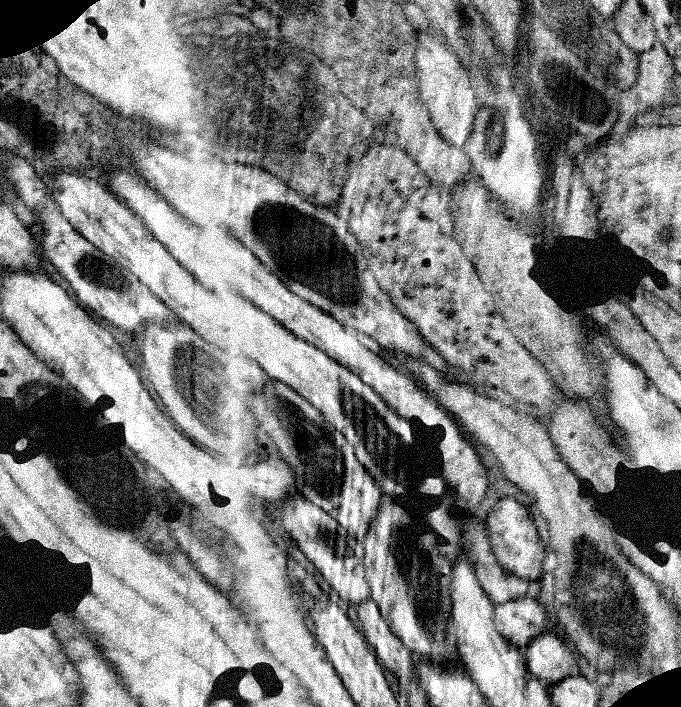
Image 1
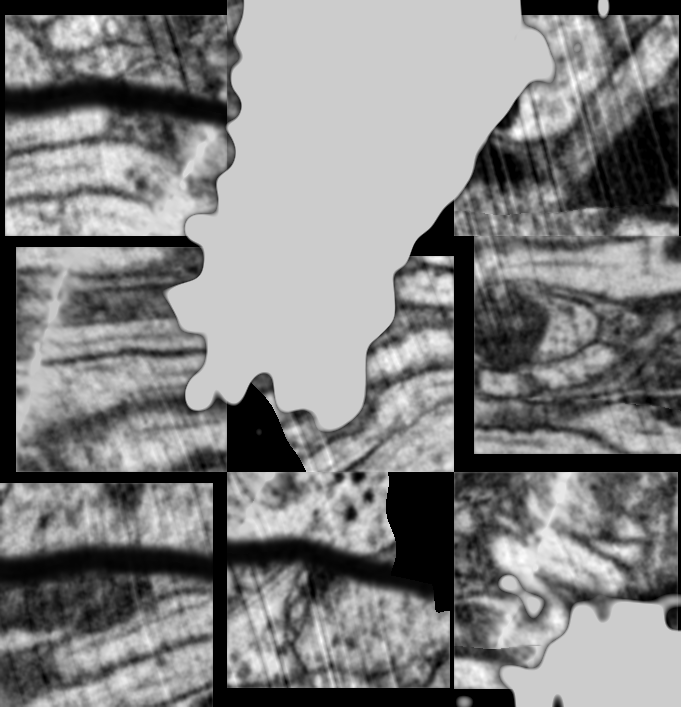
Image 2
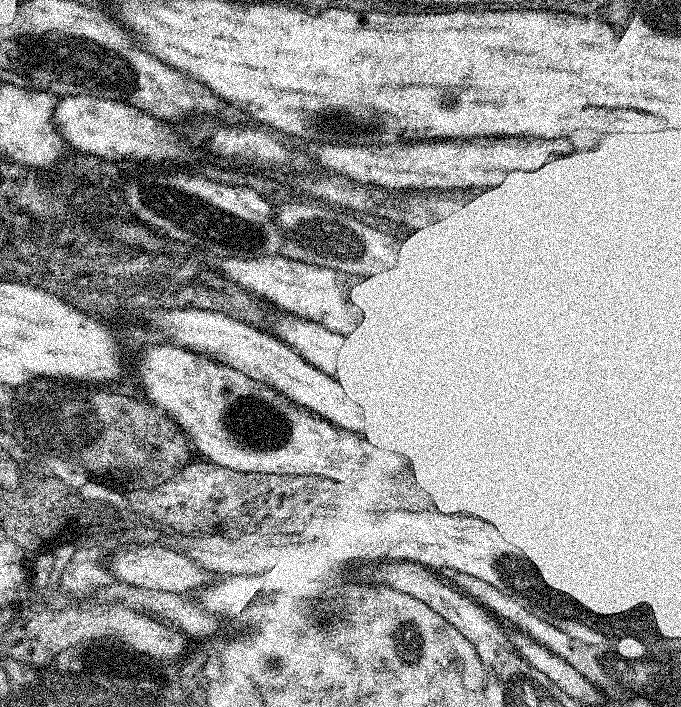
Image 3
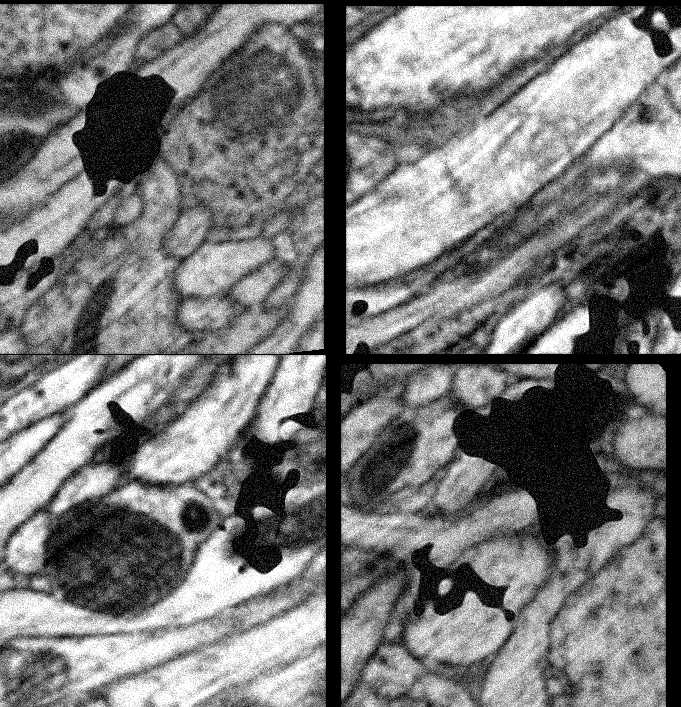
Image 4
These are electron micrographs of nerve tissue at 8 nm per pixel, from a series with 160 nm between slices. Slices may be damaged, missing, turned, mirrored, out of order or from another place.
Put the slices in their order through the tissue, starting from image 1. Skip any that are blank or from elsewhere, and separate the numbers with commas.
1, 3, 2, 4

